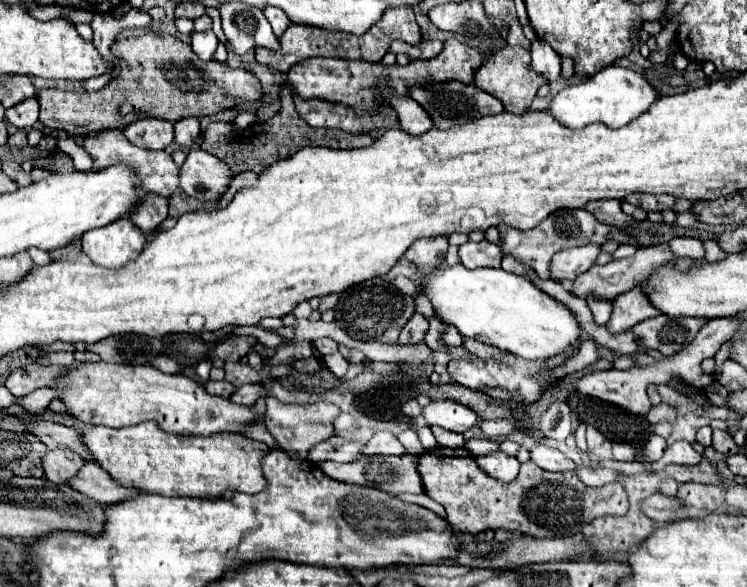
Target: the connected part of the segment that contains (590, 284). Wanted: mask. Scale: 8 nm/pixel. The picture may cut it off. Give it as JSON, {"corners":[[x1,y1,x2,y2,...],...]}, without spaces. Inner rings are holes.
{"corners":[[667,244,639,248,637,254,631,256,631,258,611,260,611,262,605,264,605,266,595,264,595,266,589,268,585,274,577,276,577,278,573,280,573,290,571,290,571,294,577,296,577,298,583,298,583,300,587,300,589,296,593,296,593,298,597,298,597,300,613,300,613,298,617,298,619,294,631,290,631,288,635,286,635,282,637,282,637,280,643,280,651,270,655,270,655,268,659,268,661,264,671,262,671,260,675,260,675,256,669,252,669,246,667,246]]}

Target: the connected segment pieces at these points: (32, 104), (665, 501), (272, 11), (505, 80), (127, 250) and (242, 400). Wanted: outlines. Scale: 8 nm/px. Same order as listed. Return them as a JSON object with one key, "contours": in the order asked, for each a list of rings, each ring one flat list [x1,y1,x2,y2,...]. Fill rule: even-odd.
{"contours":[[[29,98,19,102,19,106,11,106,5,110,5,120,17,128,29,128,39,120,39,104,37,98]],[[651,494,647,496,643,502,641,502,641,512,659,522,659,524,665,524,665,522,671,522,671,520,677,520,677,510,681,508,681,502,677,498,669,498,665,494]],[[267,6,263,12,265,12,265,18,269,20,269,24,273,26,275,36,281,38,281,34,283,34,283,32,287,30,287,26,291,24,291,22,287,20,287,14,283,14,283,10,281,10,281,8,275,8,275,6]],[[505,46,497,52,493,52,485,62,483,66,477,70,475,74,475,80,473,84,489,94,493,94,495,98,499,98,505,106,507,112,513,112,513,114,523,114,529,110,537,90,544,85,548,84,548,80,535,74,535,70,531,68,531,56,529,56,529,50,521,48,521,46]],[[129,218,109,226,89,230,81,236,83,252,99,266,119,268,139,256,145,246,145,234]],[[245,384,245,386,237,388,237,390,231,394,229,400,235,402,235,404,243,404,243,406,251,408,259,396,265,396,265,390,263,390,261,384]]]}

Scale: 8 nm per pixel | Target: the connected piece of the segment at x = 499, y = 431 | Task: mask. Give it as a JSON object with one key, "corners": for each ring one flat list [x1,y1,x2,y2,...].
{"corners":[[485,420,485,422,479,422,479,426,481,426,481,430,483,430,483,434,487,436,487,438,501,438,501,436,509,436,509,434,513,434,517,428,511,424,511,422,507,422,507,420]]}

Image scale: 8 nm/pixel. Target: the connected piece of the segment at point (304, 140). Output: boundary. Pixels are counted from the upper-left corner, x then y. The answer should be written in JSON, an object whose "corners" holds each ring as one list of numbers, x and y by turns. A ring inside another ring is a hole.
{"corners":[[287,84,281,86,281,110,269,118,267,122,255,122,245,130,233,130,233,124,229,122,211,122,207,130,203,132,201,148,223,160,231,174,237,176,241,172,263,172,267,166,281,158,293,156,303,146,329,146,329,148,361,148,369,146,373,138,369,134,347,134,343,130,333,128,311,128,295,110,291,88]]}

